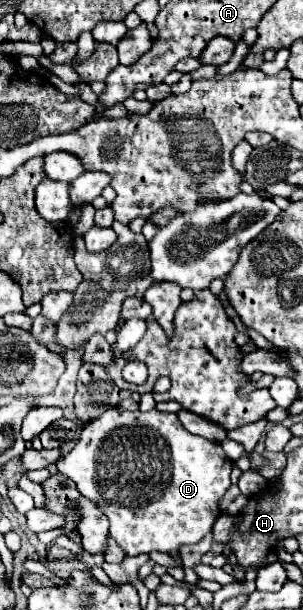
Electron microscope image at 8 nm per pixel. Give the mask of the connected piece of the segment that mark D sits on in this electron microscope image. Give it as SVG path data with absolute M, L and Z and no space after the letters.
M112 407L82 429L76 447L56 465L64 477L76 483L76 489L86 499L92 499L92 503L104 511L110 521L110 535L126 555L150 551L170 553L184 543L202 541L212 531L212 525L220 515L220 497L232 485L230 473L234 463L222 451L220 443L188 433L176 417L178 415L174 413L162 413L158 409L142 413Z

